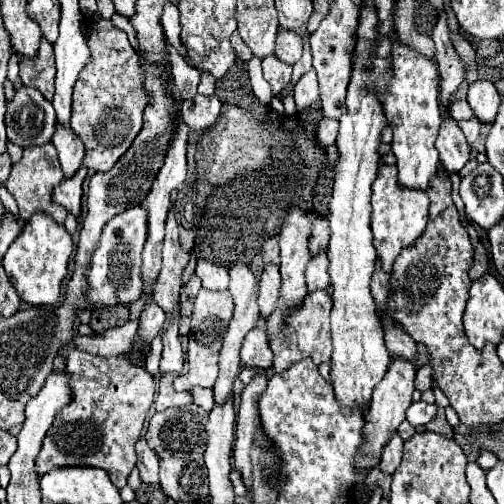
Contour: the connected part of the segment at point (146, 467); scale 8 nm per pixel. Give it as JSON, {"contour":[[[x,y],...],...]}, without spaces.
{"contour":[[[141,438],[137,442],[137,468],[139,468],[139,476],[141,476],[141,482],[143,484],[157,484],[159,478],[157,478],[157,472],[159,472],[159,460],[155,456],[155,452],[147,446],[145,438]]]}

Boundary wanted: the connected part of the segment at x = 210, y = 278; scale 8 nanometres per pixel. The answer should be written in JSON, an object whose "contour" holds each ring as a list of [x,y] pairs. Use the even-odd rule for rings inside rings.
{"contour":[[[207,260],[197,262],[195,274],[203,280],[203,288],[207,288],[207,290],[227,290],[227,286],[229,286],[227,268],[211,264]]]}

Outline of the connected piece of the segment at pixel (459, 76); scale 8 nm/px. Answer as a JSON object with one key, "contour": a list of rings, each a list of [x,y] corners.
{"contour":[[[441,12],[437,26],[433,28],[431,38],[433,38],[435,48],[437,48],[435,60],[437,60],[437,68],[441,74],[441,102],[449,102],[449,98],[453,98],[453,94],[457,92],[459,84],[465,80],[467,64],[459,58],[453,44],[449,42],[445,12]]]}

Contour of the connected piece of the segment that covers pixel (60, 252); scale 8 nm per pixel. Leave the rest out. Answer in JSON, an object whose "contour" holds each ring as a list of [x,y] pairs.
{"contour":[[[37,212],[35,218],[29,218],[29,222],[25,222],[21,234],[9,246],[3,258],[3,266],[23,302],[31,306],[37,304],[53,306],[59,300],[61,280],[67,274],[71,252],[73,252],[73,240],[65,230],[65,226],[53,222],[53,218],[49,218],[45,212]]]}

